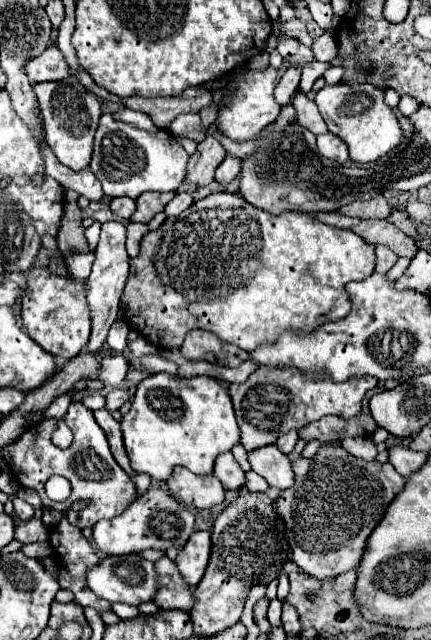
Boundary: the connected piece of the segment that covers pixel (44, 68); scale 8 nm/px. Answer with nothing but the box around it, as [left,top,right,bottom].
[25,45,74,85]

